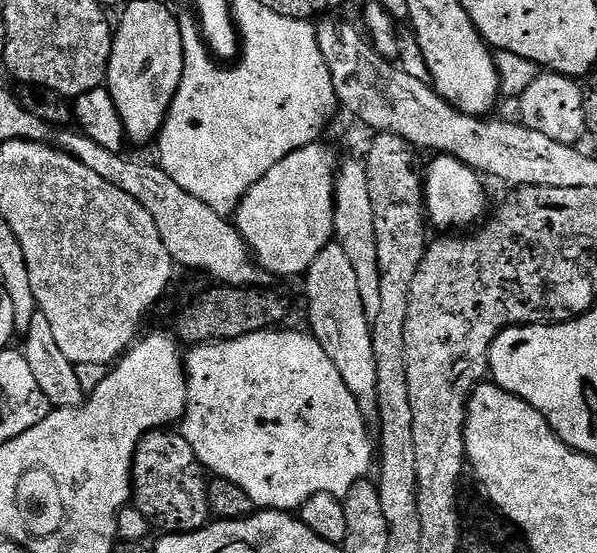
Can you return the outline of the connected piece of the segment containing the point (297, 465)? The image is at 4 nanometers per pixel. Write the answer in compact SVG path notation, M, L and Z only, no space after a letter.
M269 329L250 333L246 337L238 337L234 341L222 340L221 343L202 343L191 348L184 359L184 373L188 377L188 404L184 410L182 433L186 441L190 441L190 449L204 466L205 472L218 478L232 481L250 495L251 501L260 509L269 511L295 512L310 497L318 493L343 497L355 483L369 478L368 470L374 467L374 435L368 432L369 420L364 418L362 409L358 409L358 401L354 401L354 393L346 389L346 381L342 381L342 373L334 369L334 361L326 357L326 349L307 330L284 331L285 329Z

